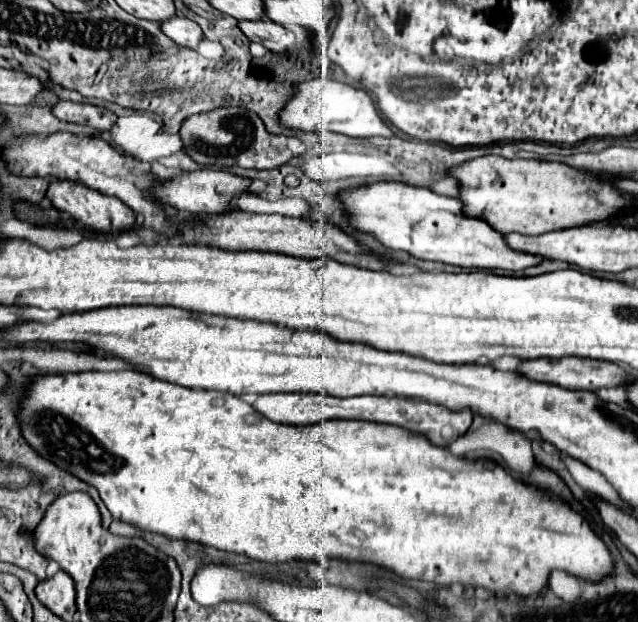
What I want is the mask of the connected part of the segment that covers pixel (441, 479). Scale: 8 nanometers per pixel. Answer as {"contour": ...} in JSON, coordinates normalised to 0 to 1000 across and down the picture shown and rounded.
{"contour":[[[130,596],[130,600],[55,606],[42,638],[36,641],[30,677],[42,712],[52,722],[58,722],[58,728],[71,732],[71,738],[89,744],[89,751],[152,783],[158,802],[165,805],[165,812],[171,815],[174,828],[183,838],[202,841],[221,854],[259,860],[265,867],[290,867],[346,886],[384,892],[400,902],[503,905],[509,899],[541,899],[547,905],[585,905],[635,931],[679,934],[685,941],[701,941],[701,944],[719,937],[726,947],[757,944],[779,960],[848,957],[861,941],[861,921],[867,915],[879,915],[908,931],[939,937],[942,931],[958,924],[964,908],[955,879],[933,860],[933,854],[917,838],[917,831],[901,818],[895,818],[895,812],[886,809],[876,796],[864,789],[839,786],[826,777],[804,770],[785,748],[776,748],[770,754],[770,741],[763,738],[735,741],[729,735],[704,732],[701,722],[679,715],[672,706],[666,706],[666,699],[638,693],[622,683],[597,683],[582,677],[541,677],[541,674],[503,677],[497,683],[475,683],[475,686],[437,683],[409,670],[397,654],[390,654],[368,635],[353,635],[346,629],[293,625],[262,613],[249,613],[227,600],[218,603],[215,596],[177,596],[177,600]]]}

